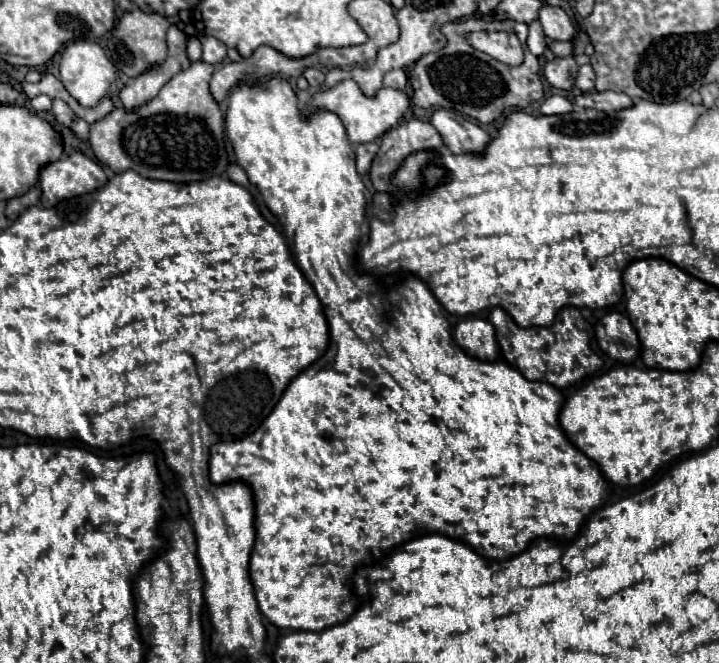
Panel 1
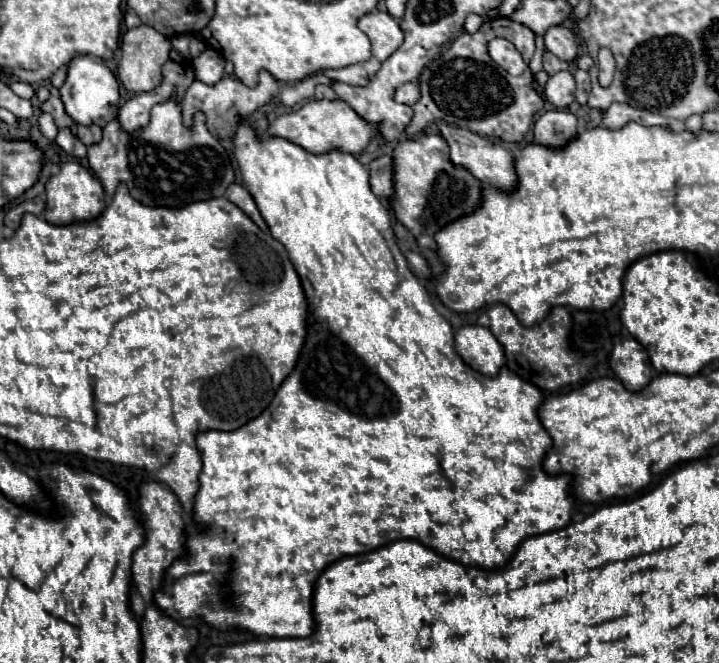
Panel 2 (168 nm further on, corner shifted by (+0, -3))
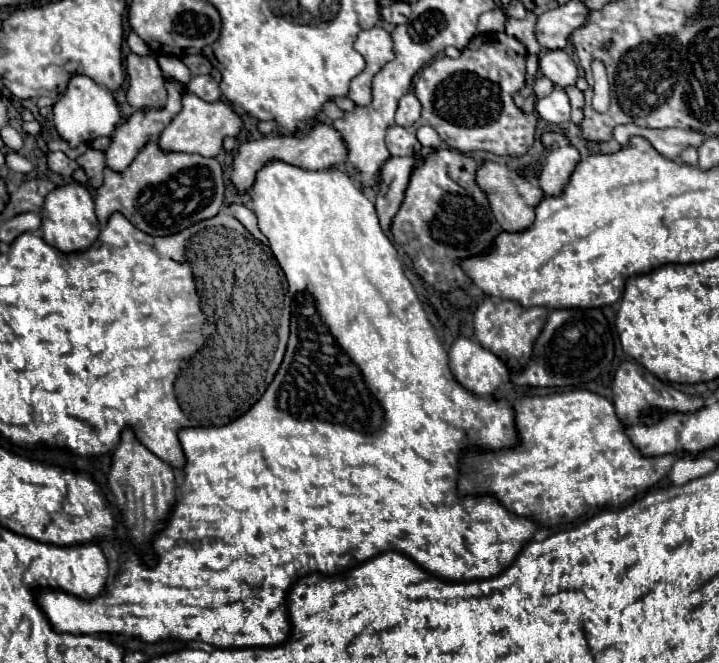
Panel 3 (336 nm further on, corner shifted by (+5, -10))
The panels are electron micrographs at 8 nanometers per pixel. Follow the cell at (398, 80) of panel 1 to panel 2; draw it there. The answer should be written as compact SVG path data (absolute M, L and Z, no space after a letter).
M405 83L395 91L395 101L403 103L403 105L415 105L415 101L421 97L417 83Z

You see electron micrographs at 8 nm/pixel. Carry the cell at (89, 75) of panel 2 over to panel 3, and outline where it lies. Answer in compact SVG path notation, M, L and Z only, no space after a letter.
M76 74L70 78L66 92L54 104L54 126L58 134L70 142L72 148L76 148L82 142L90 144L100 136L112 136L114 126L118 122L120 122L120 110L112 92L104 86L98 86L92 78L82 74Z

